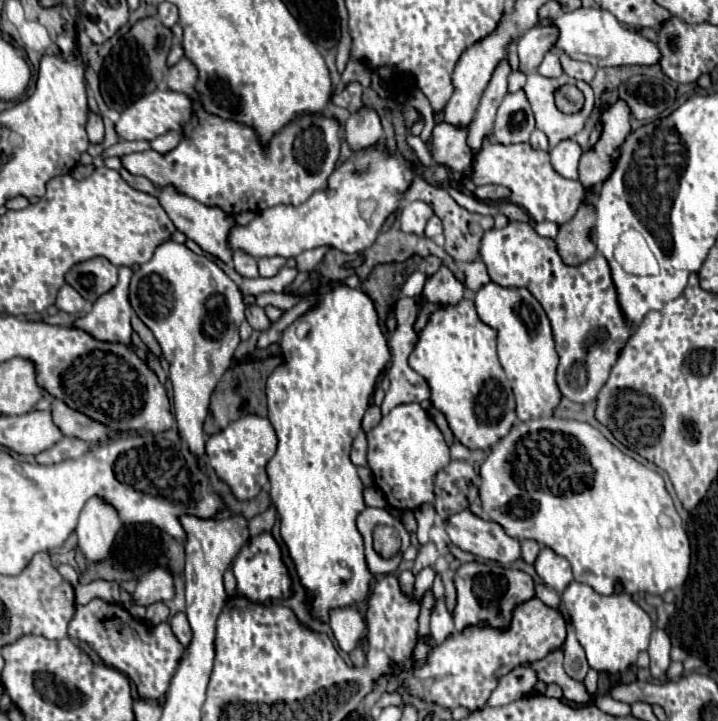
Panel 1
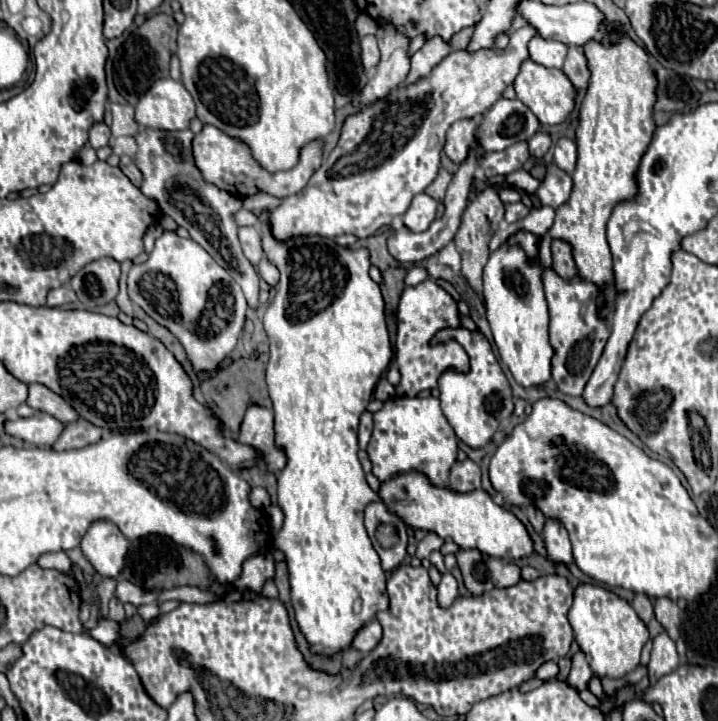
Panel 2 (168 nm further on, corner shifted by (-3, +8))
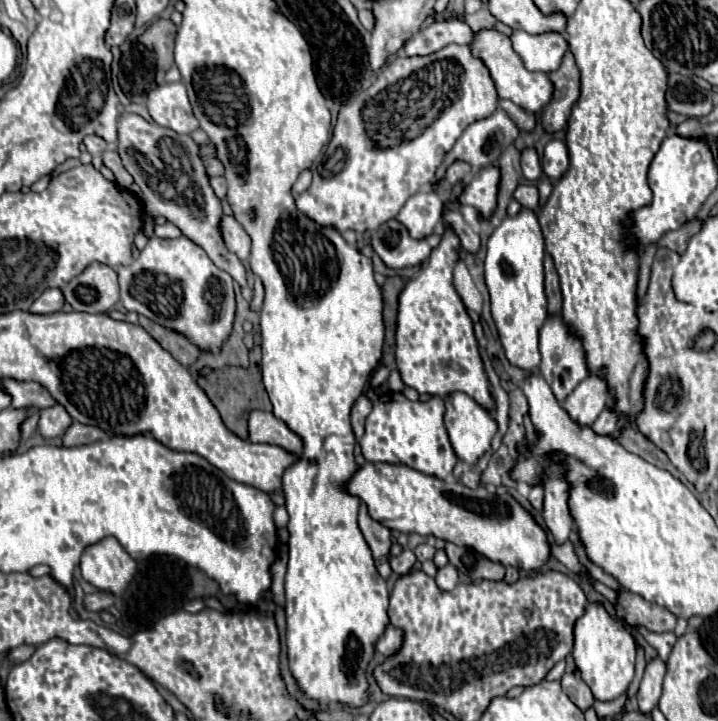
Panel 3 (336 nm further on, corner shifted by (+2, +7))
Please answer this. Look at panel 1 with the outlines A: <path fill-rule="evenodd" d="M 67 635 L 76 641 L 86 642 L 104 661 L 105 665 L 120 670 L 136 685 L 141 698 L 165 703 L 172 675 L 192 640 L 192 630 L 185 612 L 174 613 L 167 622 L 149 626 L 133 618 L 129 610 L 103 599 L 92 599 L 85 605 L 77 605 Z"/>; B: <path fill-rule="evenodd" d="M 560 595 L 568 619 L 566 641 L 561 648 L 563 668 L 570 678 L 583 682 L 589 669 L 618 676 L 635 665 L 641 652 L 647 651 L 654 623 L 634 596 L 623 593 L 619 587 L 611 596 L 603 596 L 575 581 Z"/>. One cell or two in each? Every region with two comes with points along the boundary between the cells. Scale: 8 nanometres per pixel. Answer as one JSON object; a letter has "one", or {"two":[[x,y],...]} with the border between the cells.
{"A":{"two":[[167,622],[175,639],[184,649]]},"B":{"two":[[568,620],[579,645],[584,650],[590,668]]}}

